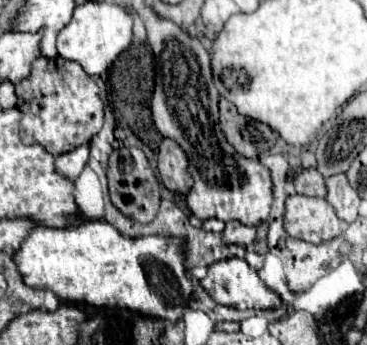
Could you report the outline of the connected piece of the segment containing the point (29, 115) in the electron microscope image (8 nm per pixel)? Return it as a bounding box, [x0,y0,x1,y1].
[17,57,103,155]

